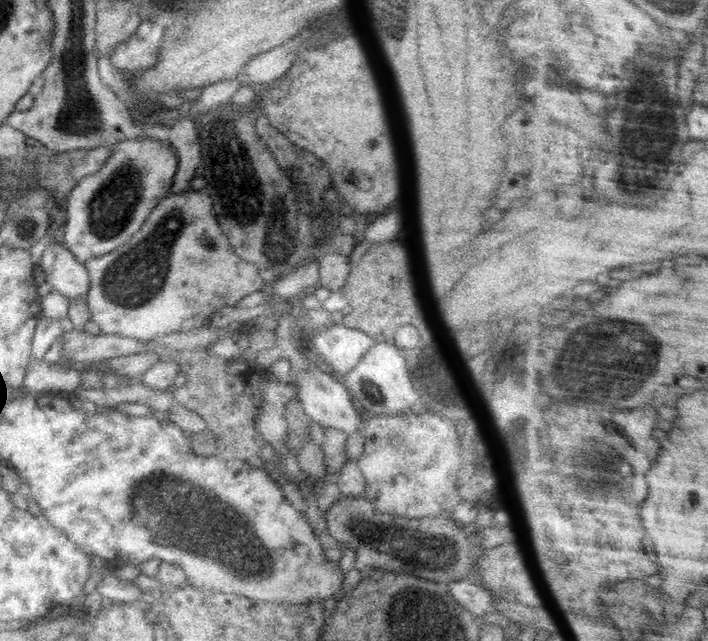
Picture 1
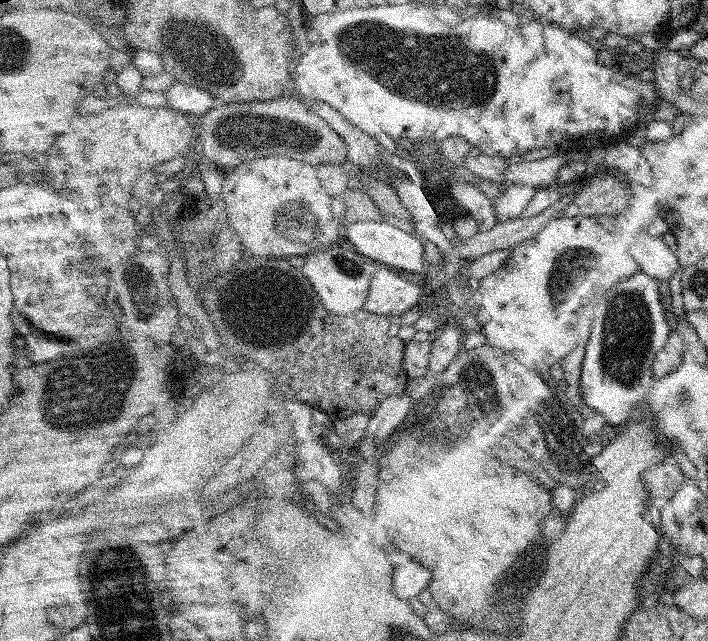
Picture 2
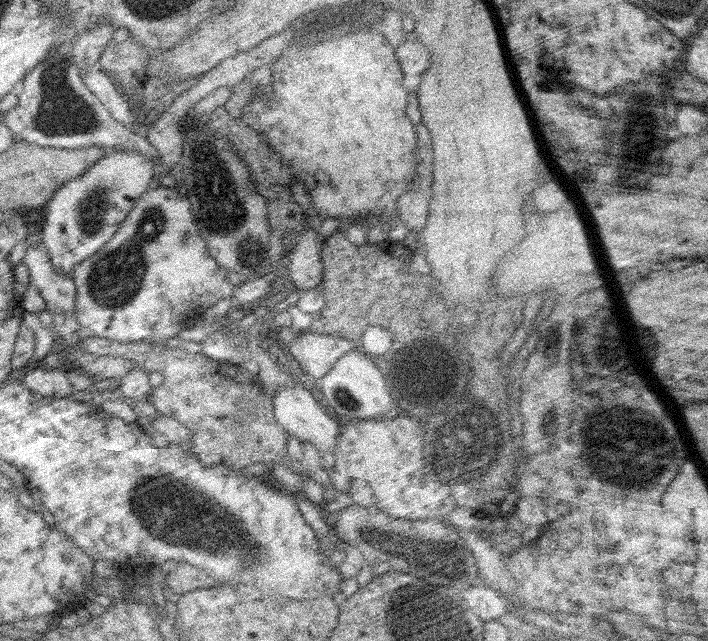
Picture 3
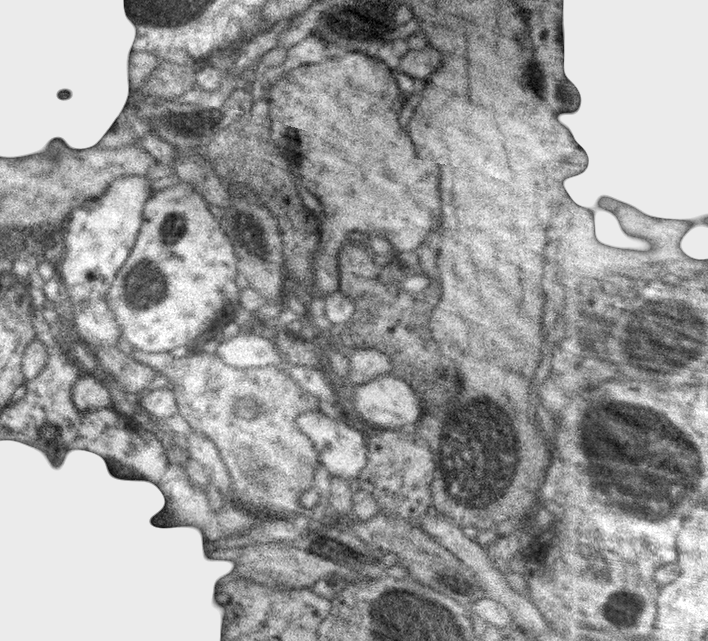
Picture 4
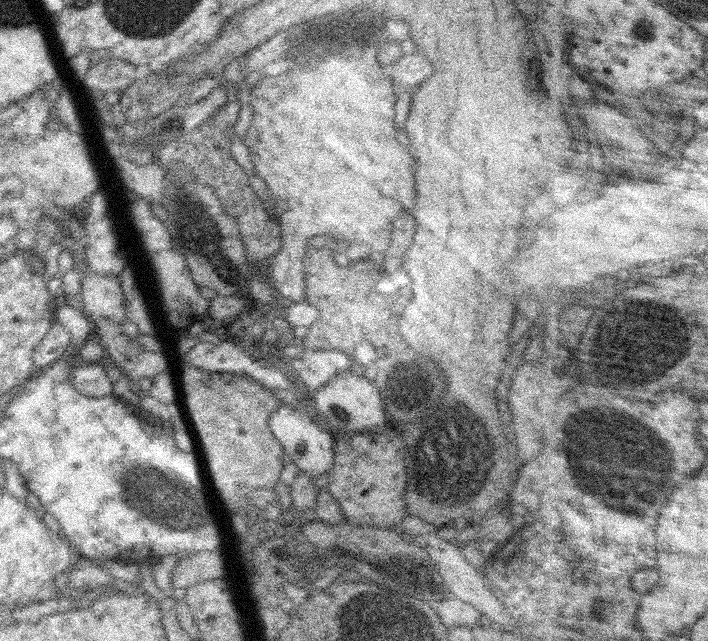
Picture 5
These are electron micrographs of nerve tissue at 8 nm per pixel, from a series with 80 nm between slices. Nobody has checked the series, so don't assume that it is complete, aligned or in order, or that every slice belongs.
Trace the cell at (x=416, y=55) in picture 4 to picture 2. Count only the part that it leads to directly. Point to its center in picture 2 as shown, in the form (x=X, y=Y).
(x=408, y=580)

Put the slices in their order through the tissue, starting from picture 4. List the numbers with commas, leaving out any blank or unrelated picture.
4, 5, 3, 1, 2

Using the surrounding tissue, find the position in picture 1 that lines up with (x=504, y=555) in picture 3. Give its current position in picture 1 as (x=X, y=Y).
(x=504, y=551)

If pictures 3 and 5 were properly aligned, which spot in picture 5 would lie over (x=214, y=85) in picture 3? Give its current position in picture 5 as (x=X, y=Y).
(x=191, y=101)

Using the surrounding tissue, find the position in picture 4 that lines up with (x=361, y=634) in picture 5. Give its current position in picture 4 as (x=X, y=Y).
(x=392, y=629)

